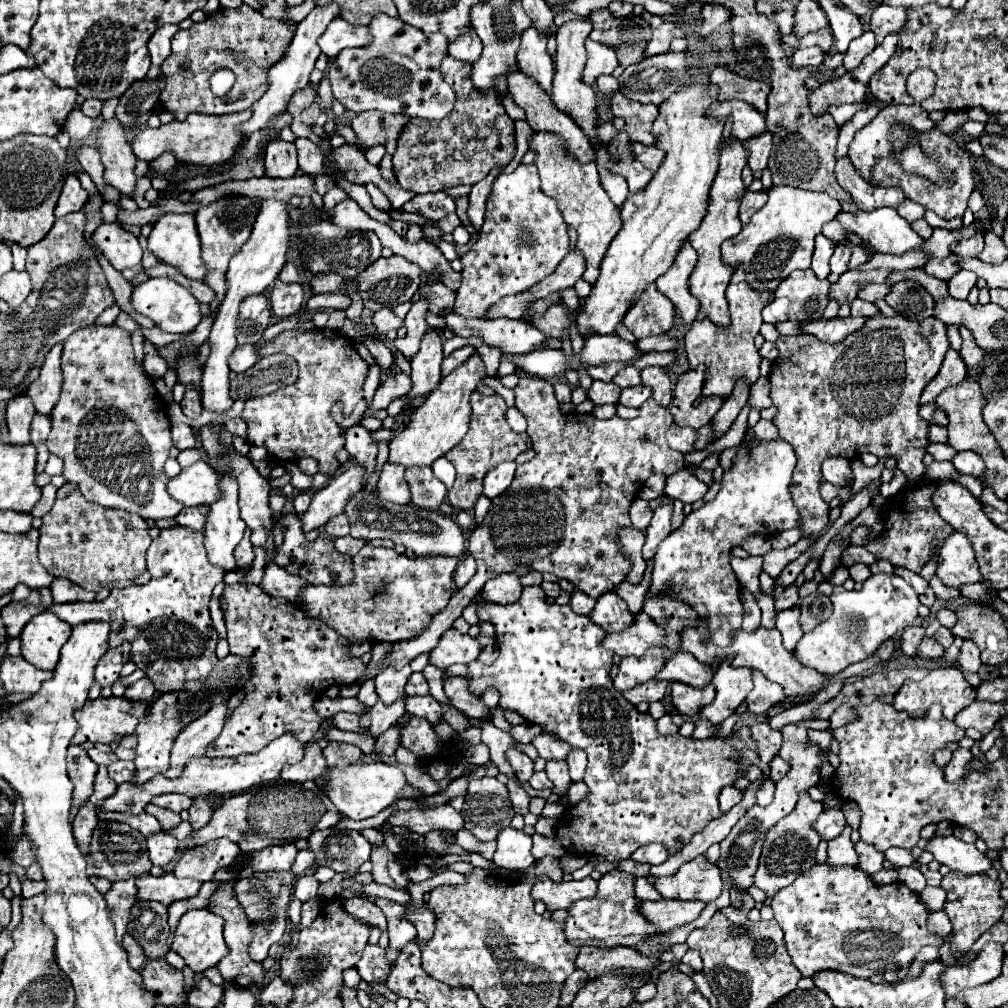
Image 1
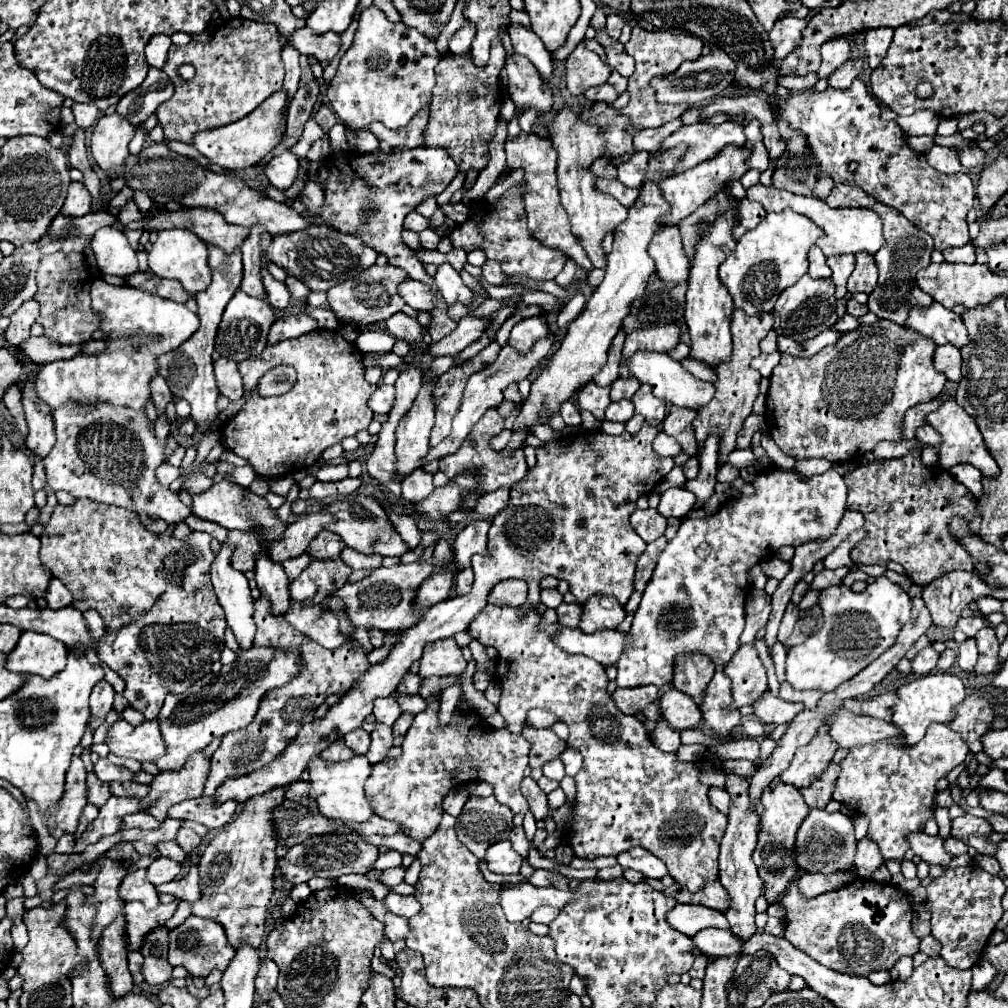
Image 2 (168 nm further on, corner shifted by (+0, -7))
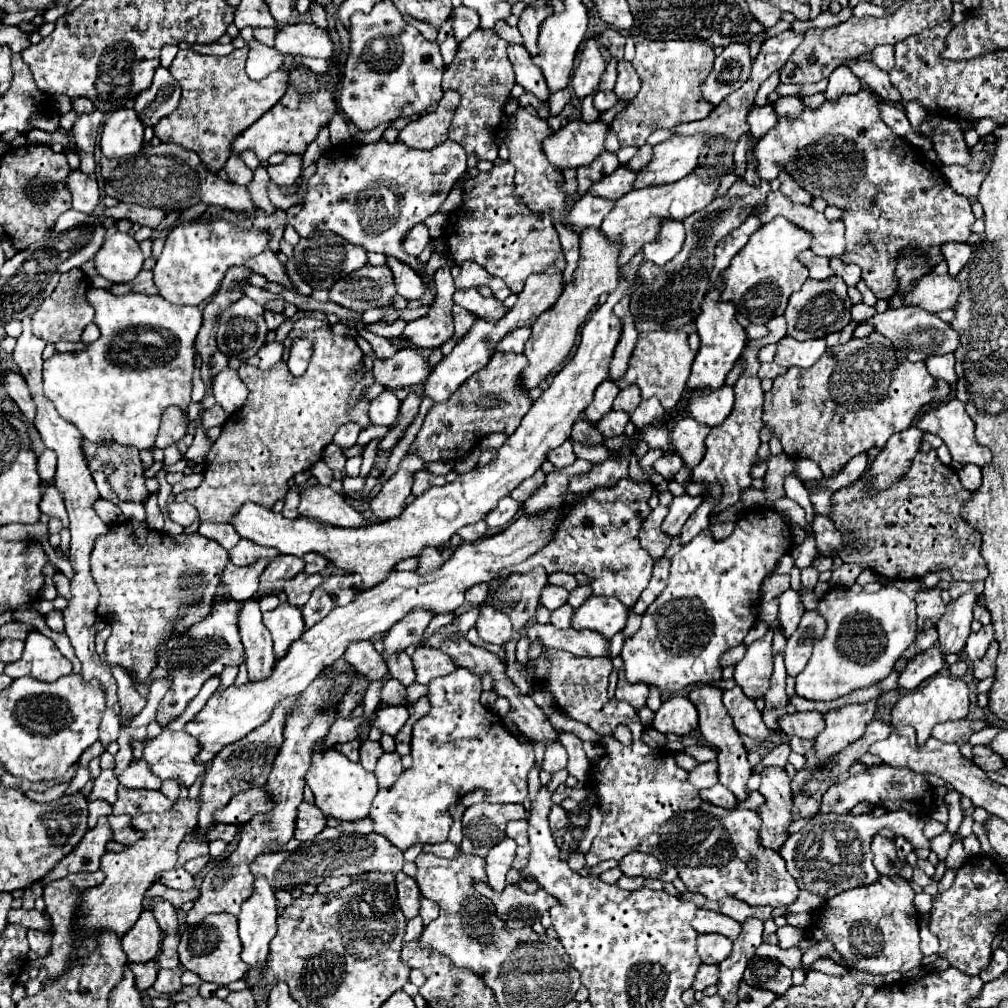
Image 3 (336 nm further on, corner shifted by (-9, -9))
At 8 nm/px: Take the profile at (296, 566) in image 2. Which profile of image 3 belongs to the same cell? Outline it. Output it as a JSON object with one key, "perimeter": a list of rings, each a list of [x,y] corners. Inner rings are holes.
{"perimeter":[[[302,571],[302,573],[298,573],[296,577],[284,581],[284,593],[286,593],[286,597],[288,597],[288,601],[290,601],[292,605],[302,607],[302,605],[308,601],[312,589],[318,587],[320,583],[322,583],[322,575],[320,575],[320,573],[308,575],[308,573]]]}

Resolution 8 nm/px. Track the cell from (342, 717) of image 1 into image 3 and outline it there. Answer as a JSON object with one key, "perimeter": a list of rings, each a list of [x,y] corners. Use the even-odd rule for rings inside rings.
{"perimeter":[[[370,739],[362,741],[362,745],[360,745],[360,763],[362,763],[362,767],[366,771],[372,771],[382,753],[384,751],[382,751],[380,741],[370,741]]]}

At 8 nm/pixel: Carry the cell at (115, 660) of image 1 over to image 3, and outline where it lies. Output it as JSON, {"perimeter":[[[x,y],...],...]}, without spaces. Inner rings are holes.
{"perimeter":[[[106,707],[104,717],[102,717],[102,723],[100,723],[100,741],[104,743],[104,747],[110,741],[116,741],[118,739],[118,729],[120,729],[120,717],[114,713],[114,709]]]}

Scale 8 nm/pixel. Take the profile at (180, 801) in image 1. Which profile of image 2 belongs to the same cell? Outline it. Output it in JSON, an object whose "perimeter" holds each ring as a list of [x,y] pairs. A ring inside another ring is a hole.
{"perimeter":[[[197,797],[171,807],[169,817],[197,821],[197,823],[203,823],[207,829],[221,829],[233,819],[235,809],[237,809],[237,801],[225,801],[219,807],[215,807],[215,799]]]}

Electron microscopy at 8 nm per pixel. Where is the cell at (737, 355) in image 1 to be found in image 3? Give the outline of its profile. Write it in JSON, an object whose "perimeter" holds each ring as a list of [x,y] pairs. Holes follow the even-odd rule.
{"perimeter":[[[746,347],[740,361],[742,361],[742,375],[734,383],[736,391],[736,403],[732,413],[726,417],[724,423],[712,427],[712,431],[706,437],[706,455],[700,461],[698,467],[692,471],[692,481],[708,481],[708,483],[722,483],[724,487],[724,497],[722,505],[714,509],[712,513],[720,513],[726,507],[734,505],[740,499],[740,491],[750,487],[750,469],[752,469],[752,459],[760,447],[760,437],[758,431],[762,427],[762,403],[764,403],[764,391],[760,385],[760,377],[756,375],[760,369],[760,359],[758,359],[760,347]]]}

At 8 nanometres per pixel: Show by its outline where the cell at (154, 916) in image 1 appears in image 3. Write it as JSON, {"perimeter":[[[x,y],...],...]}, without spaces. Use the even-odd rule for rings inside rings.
{"perimeter":[[[178,965],[176,969],[160,969],[158,979],[154,983],[154,989],[158,993],[174,993],[174,991],[178,991],[182,987],[182,983],[180,983],[182,973],[184,973],[182,965]]]}

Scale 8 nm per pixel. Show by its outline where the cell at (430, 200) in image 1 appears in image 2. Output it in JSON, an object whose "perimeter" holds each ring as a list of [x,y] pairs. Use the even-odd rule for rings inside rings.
{"perimeter":[[[413,211],[411,215],[407,215],[407,219],[405,219],[405,229],[409,229],[409,231],[419,233],[419,231],[423,231],[427,227],[429,227],[429,219],[425,219],[423,215],[419,215],[417,211]]]}

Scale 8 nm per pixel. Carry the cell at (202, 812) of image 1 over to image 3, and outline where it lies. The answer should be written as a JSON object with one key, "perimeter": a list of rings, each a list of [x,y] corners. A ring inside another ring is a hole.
{"perimeter":[[[190,835],[178,845],[178,853],[180,853],[180,859],[178,859],[178,867],[182,867],[188,859],[192,857],[198,857],[198,855],[208,855],[208,841],[198,841],[198,839],[192,839]]]}

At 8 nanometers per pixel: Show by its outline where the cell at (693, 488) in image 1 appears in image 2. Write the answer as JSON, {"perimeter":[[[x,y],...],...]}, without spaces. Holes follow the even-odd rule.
{"perimeter":[[[667,489],[665,493],[661,493],[661,503],[657,507],[657,511],[663,515],[663,517],[685,517],[691,507],[695,503],[695,495],[687,489]]]}

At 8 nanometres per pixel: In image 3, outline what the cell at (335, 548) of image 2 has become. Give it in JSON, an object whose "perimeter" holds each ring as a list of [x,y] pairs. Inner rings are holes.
{"perimeter":[[[308,553],[304,555],[304,561],[306,561],[306,567],[304,571],[306,573],[320,573],[322,569],[328,567],[328,559],[324,559],[324,555],[318,555],[318,553]]]}

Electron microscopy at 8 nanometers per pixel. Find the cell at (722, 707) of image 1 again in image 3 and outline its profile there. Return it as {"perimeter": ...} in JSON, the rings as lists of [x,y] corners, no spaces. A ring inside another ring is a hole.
{"perimeter":[[[768,631],[762,639],[754,641],[744,659],[736,665],[734,681],[738,687],[742,687],[744,695],[750,699],[764,697],[770,687],[770,675],[772,675],[772,633]]]}

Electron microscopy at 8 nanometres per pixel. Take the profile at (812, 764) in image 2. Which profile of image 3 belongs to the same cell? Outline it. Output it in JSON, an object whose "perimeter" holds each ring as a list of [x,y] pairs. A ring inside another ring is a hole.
{"perimeter":[[[868,701],[844,705],[840,709],[824,713],[826,727],[814,741],[816,757],[824,761],[836,757],[840,751],[860,739],[864,733],[864,725],[874,717],[874,711],[876,701]]]}

